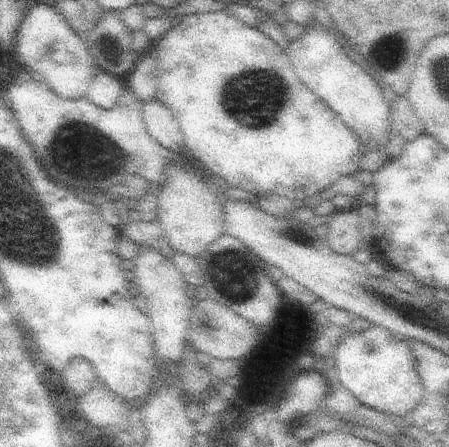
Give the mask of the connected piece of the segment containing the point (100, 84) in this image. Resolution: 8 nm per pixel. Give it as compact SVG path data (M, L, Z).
M102 71L94 78L87 98L100 108L111 110L120 103L125 91L125 81Z

